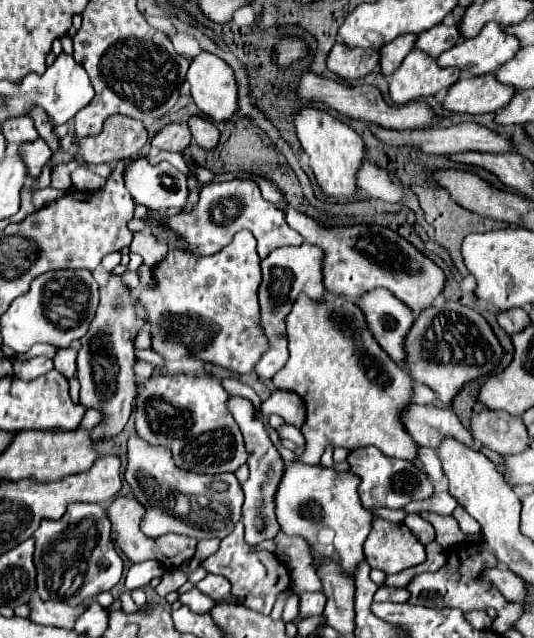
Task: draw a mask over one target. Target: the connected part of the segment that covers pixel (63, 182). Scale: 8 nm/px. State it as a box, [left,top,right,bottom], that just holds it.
[51,159,79,188]

